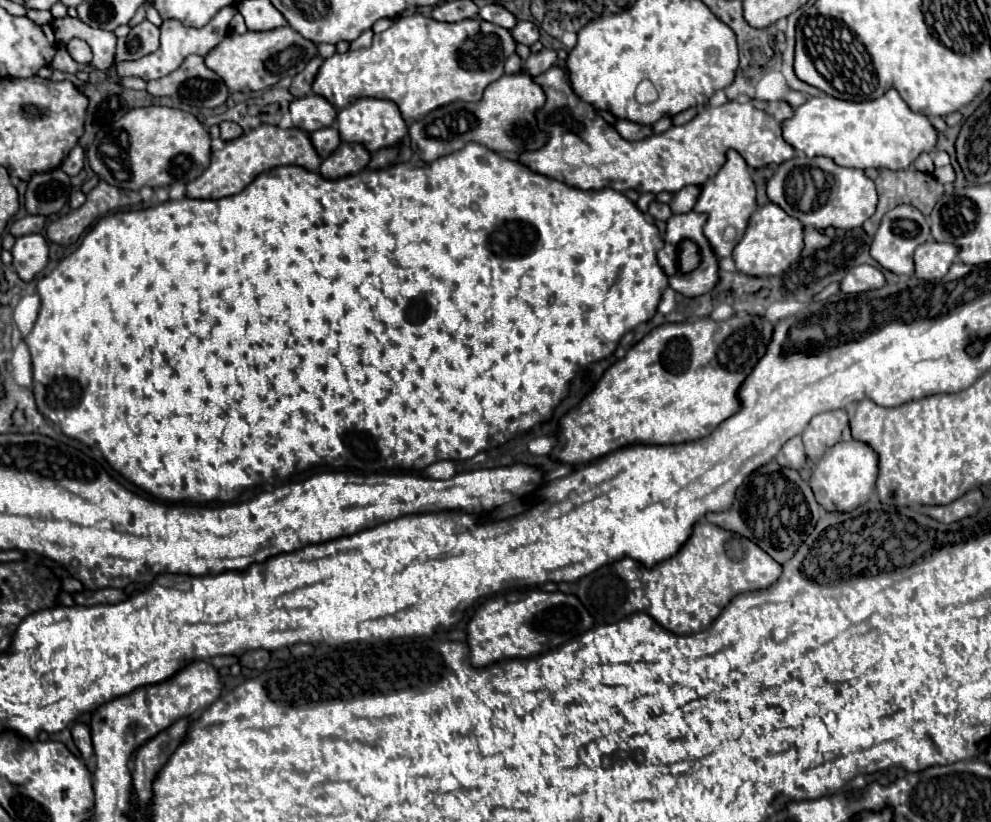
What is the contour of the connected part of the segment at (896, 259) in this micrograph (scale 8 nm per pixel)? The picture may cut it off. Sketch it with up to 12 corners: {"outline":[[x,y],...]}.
{"outline":[[910,204],[886,212],[870,256],[894,274],[914,274],[912,254],[930,224]]}

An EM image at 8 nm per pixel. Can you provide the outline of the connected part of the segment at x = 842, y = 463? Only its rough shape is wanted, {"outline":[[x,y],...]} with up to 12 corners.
{"outline":[[838,442],[810,488],[826,512],[852,512],[874,492],[878,456]]}

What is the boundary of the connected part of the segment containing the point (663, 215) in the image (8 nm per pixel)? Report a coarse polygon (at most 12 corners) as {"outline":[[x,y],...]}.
{"outline":[[650,204],[648,214],[654,220],[668,220],[672,216],[668,204]]}

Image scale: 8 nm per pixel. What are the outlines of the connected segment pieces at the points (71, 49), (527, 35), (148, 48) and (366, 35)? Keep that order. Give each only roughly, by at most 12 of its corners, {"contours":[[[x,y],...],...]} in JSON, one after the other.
{"contours":[[[72,38],[68,54],[80,64],[92,62],[92,50],[84,40]],[[518,22],[512,30],[516,42],[532,46],[540,34],[534,22]],[[148,18],[118,38],[114,64],[156,52],[160,30]],[[373,30],[364,31],[350,42],[352,51],[371,46]]]}

